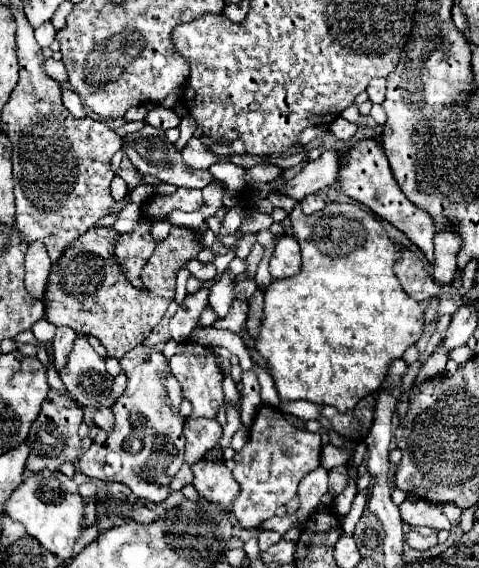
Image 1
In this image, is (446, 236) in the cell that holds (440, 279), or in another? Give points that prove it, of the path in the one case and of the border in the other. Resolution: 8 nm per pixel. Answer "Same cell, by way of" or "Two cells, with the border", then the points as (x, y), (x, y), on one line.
Same cell, by way of (443, 258)

